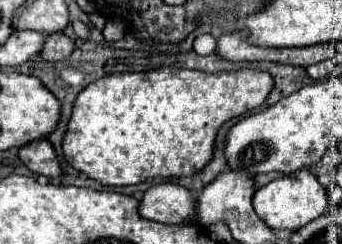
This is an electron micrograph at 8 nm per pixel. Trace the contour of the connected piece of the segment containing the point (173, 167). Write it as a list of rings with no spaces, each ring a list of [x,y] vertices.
[[[162,66],[150,72],[106,76],[88,84],[74,100],[68,130],[62,140],[64,158],[72,168],[106,186],[128,186],[156,176],[190,176],[210,162],[218,128],[226,120],[258,108],[270,94],[272,84],[274,80],[268,72],[256,72],[250,68],[210,74],[200,70]]]

